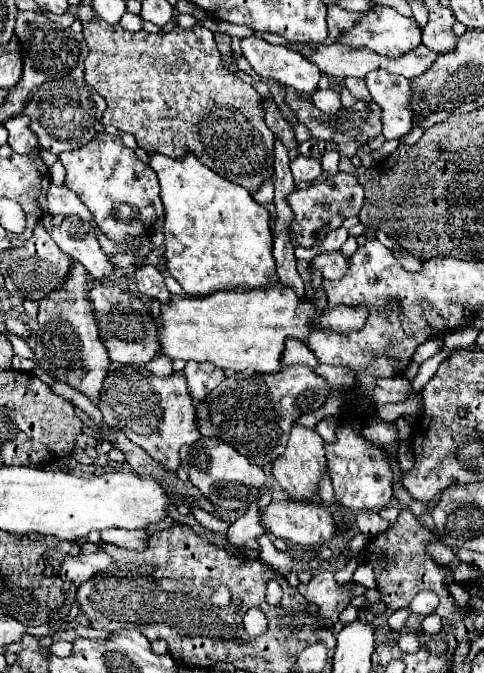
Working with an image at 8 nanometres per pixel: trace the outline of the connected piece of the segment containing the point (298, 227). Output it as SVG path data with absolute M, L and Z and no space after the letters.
M338 172L336 176L328 178L326 182L318 182L310 188L304 188L304 190L296 188L286 198L286 202L294 212L294 218L290 222L290 240L292 240L292 244L312 248L312 246L322 244L322 240L328 232L340 228L344 218L358 216L358 212L362 208L362 202L364 202L364 190L352 174Z

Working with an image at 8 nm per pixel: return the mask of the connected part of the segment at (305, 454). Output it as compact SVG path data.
M294 422L292 424L290 438L288 438L288 446L286 446L284 454L280 454L274 460L274 466L272 466L272 474L274 474L276 482L294 500L310 500L310 498L316 496L318 482L320 482L324 470L326 470L326 458L324 458L324 442L322 442L322 436L316 430L304 428L302 424Z

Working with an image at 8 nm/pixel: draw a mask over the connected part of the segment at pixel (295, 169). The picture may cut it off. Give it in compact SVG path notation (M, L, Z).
M298 156L296 160L292 160L290 162L290 168L292 168L292 176L294 176L294 182L296 184L300 184L300 182L312 182L322 172L320 160L306 158L306 156Z

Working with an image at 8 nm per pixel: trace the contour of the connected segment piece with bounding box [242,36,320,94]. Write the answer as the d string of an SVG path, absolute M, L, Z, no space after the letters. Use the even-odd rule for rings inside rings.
M250 36L242 40L242 52L262 78L272 78L306 94L318 88L320 70L286 46L272 46Z

